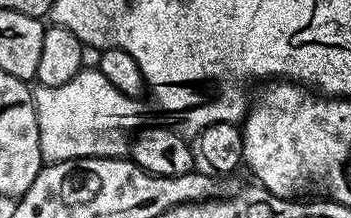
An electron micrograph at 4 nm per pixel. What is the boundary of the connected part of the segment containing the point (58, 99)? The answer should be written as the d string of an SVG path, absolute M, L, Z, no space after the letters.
M81 69L66 85L57 87L37 86L32 93L36 103L36 116L40 130L40 148L48 163L57 163L63 159L89 159L106 157L118 159L127 156L130 151L130 133L141 126L140 107L131 95L122 93L102 77L99 69Z

